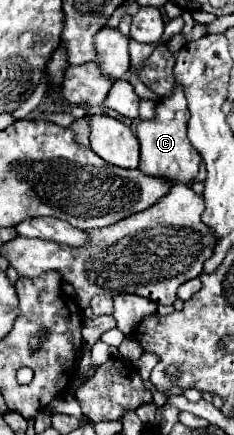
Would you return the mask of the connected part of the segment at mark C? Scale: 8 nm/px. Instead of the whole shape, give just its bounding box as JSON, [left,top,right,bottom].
[136,86,200,184]

